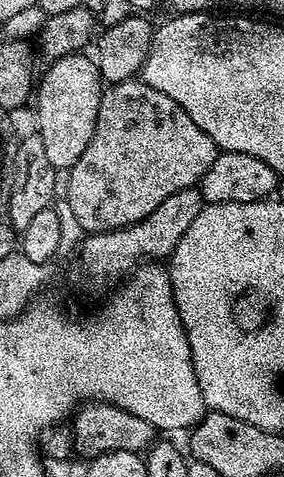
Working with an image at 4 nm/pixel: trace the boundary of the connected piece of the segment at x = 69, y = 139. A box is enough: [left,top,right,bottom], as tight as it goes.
[37,52,105,170]

